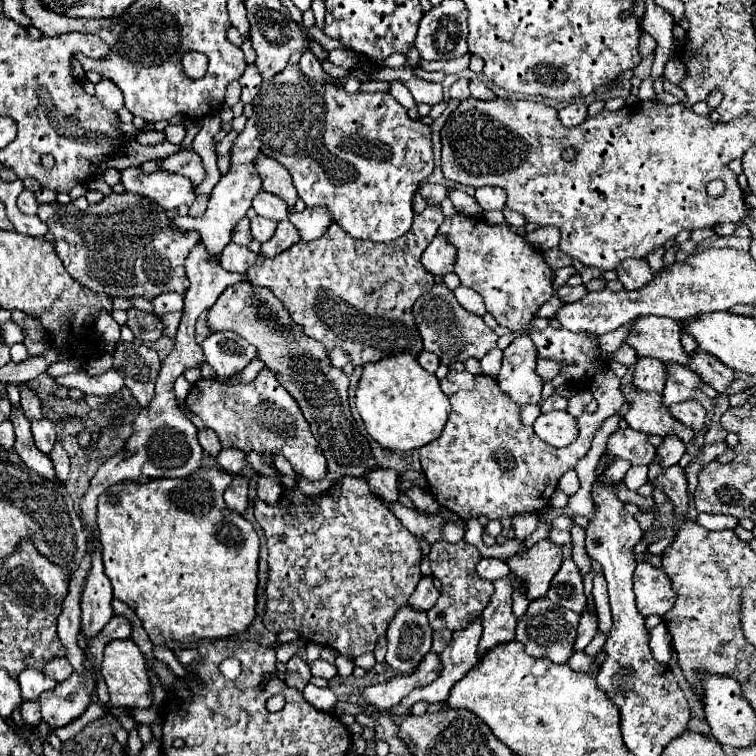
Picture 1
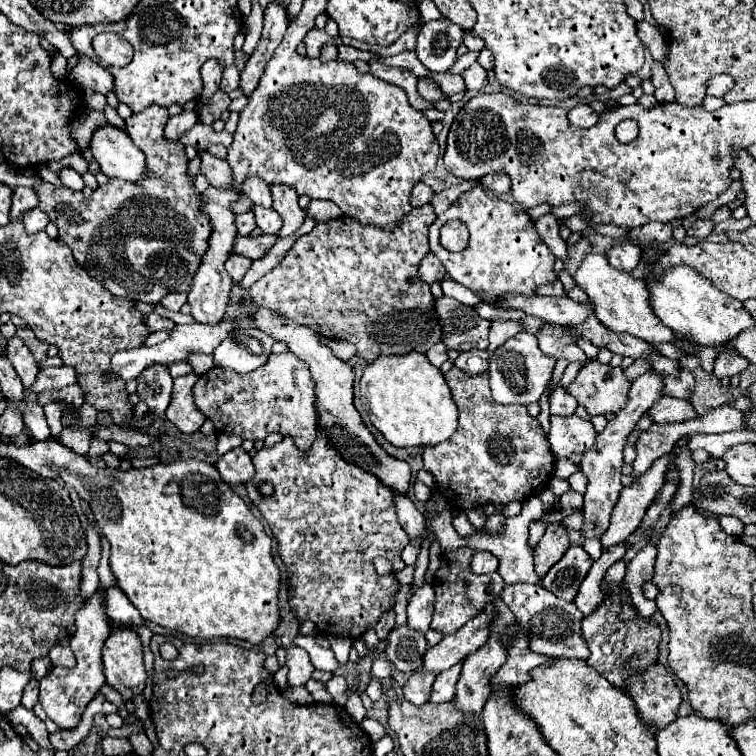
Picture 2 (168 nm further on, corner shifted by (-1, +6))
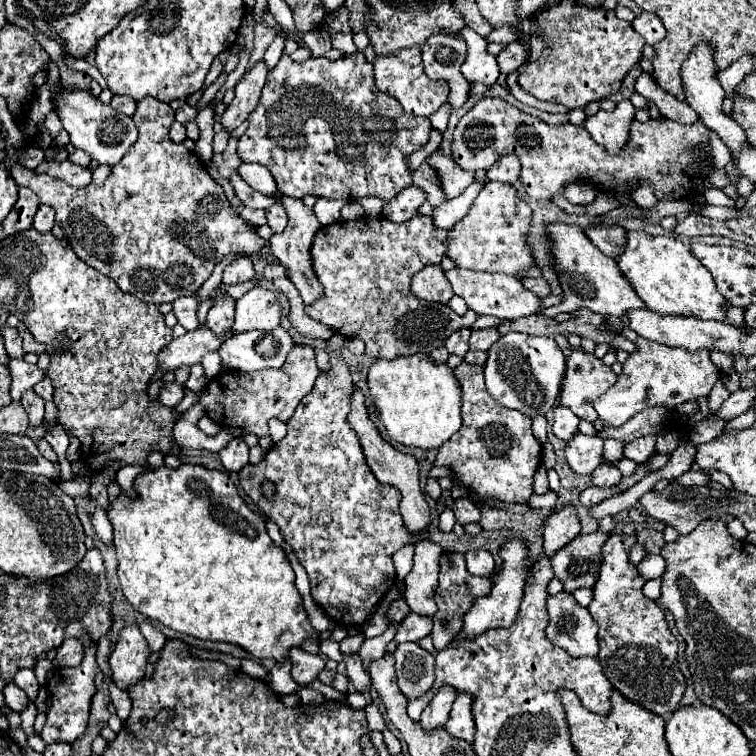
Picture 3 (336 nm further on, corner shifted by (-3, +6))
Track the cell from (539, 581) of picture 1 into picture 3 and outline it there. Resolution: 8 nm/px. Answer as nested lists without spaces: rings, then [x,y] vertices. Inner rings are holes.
[[[567,503],[553,511],[545,519],[543,527],[543,551],[545,555],[553,555],[559,547],[565,547],[573,537],[581,533],[581,523],[577,515],[577,507]]]

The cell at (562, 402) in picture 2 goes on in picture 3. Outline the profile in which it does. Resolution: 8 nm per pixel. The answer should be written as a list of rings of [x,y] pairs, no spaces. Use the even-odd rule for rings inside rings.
[[[559,405],[555,409],[555,423],[553,423],[553,433],[557,439],[561,441],[569,441],[573,437],[573,433],[577,431],[579,425],[579,417],[573,415],[571,409],[565,409],[563,405]]]

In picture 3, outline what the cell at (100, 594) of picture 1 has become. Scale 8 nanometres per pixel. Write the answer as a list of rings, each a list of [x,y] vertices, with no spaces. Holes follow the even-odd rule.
[[[81,637],[81,641],[85,643],[85,659],[81,661],[79,667],[67,667],[67,669],[59,669],[55,675],[55,683],[49,685],[49,711],[47,711],[47,721],[41,729],[41,739],[45,743],[73,743],[75,739],[79,739],[85,729],[87,729],[87,719],[89,719],[89,709],[91,709],[91,697],[95,693],[95,675],[97,675],[97,661],[95,661],[95,643],[89,641],[89,637]]]

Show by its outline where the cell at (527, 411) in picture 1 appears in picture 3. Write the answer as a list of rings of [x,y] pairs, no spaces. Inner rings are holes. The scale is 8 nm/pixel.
[[[535,417],[531,431],[533,431],[535,439],[537,439],[541,445],[545,445],[545,441],[547,441],[547,423],[545,423],[545,417]]]

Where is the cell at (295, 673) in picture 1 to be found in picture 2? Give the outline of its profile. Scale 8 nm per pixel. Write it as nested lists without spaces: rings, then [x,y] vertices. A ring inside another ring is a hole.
[[[289,647],[287,649],[287,667],[289,667],[289,685],[299,687],[305,685],[311,679],[311,673],[315,667],[309,661],[309,655],[301,647]]]

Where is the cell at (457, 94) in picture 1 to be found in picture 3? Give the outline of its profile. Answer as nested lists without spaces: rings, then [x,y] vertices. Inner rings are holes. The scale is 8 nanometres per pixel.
[[[419,47],[397,49],[397,51],[387,53],[387,55],[377,55],[373,59],[373,67],[375,67],[375,85],[377,85],[377,89],[383,91],[383,93],[389,93],[391,97],[395,97],[401,103],[403,111],[409,113],[409,115],[429,117],[431,113],[435,113],[435,109],[439,109],[447,101],[449,87],[445,83],[433,81],[425,75]]]

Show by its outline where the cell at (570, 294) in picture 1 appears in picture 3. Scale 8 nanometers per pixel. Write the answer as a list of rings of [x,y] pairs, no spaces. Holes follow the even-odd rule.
[[[541,277],[539,279],[523,279],[521,283],[523,283],[525,289],[529,289],[531,293],[535,293],[537,297],[547,297],[549,295],[549,285]]]

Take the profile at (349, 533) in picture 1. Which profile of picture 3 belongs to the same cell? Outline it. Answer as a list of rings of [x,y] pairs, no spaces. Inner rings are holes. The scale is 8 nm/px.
[[[339,333],[329,339],[331,371],[321,373],[311,393],[307,393],[307,397],[299,403],[295,415],[287,421],[285,439],[275,443],[257,465],[245,465],[239,471],[239,479],[241,487],[255,501],[255,505],[279,525],[283,539],[293,547],[295,555],[303,563],[311,579],[311,595],[315,603],[321,605],[335,625],[351,627],[367,621],[375,611],[375,605],[395,585],[393,553],[409,545],[411,537],[405,531],[399,513],[401,493],[397,493],[391,485],[381,485],[373,477],[373,471],[365,463],[357,433],[353,433],[353,429],[345,423],[351,405],[353,381],[347,363],[339,359],[343,343],[345,337],[339,337]],[[263,481],[271,481],[275,485],[275,497],[263,497]]]

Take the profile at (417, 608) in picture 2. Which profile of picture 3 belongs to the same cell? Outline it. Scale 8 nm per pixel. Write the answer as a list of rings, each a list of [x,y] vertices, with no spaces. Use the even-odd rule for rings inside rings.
[[[409,613],[401,623],[399,623],[399,629],[395,633],[395,641],[397,643],[405,643],[405,641],[419,641],[423,639],[425,635],[431,633],[431,625],[433,619],[427,619],[427,617],[421,617],[417,613]]]

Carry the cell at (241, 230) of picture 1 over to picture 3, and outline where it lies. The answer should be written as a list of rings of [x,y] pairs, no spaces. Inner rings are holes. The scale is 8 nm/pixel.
[[[241,207],[239,209],[239,215],[243,217],[243,219],[247,219],[247,221],[251,221],[253,225],[265,225],[267,223],[267,219],[265,219],[265,211],[261,211],[261,209],[249,209],[249,207]]]

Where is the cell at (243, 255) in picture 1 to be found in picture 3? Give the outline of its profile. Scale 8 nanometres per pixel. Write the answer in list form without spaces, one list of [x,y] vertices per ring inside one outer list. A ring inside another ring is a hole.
[[[241,257],[241,259],[235,259],[233,263],[229,263],[225,269],[223,269],[223,279],[221,283],[225,285],[235,285],[235,283],[243,283],[243,281],[249,281],[255,277],[255,271],[253,271],[253,263],[249,257]]]

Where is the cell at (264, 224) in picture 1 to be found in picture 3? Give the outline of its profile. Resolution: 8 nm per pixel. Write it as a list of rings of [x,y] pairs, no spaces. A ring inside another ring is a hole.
[[[281,203],[271,205],[265,213],[267,213],[269,227],[271,227],[275,233],[281,233],[281,231],[287,227],[287,213],[285,213],[285,209],[281,207]]]

